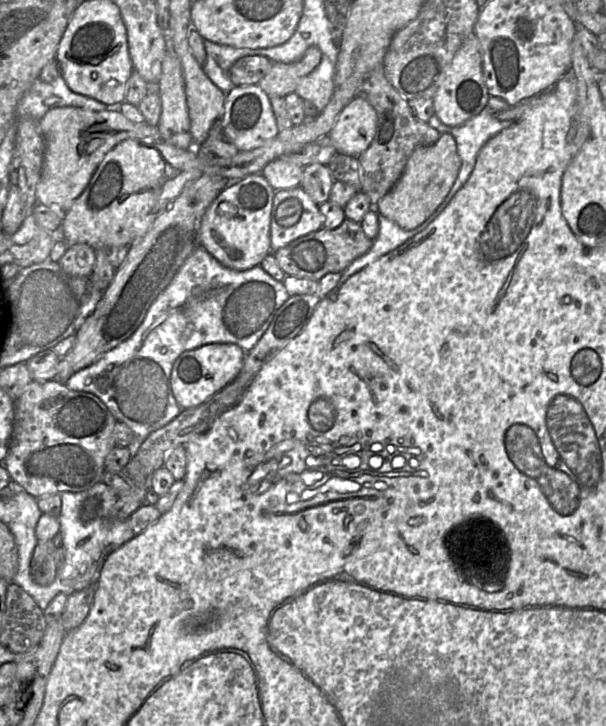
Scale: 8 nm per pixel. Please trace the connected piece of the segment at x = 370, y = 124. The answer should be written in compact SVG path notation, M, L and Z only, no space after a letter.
M354 97L341 110L328 136L337 153L357 158L373 140L376 124L373 107L366 100Z

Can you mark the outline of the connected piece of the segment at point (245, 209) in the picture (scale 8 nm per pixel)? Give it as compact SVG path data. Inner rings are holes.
M262 174L249 175L223 189L203 215L200 228L200 245L223 266L236 271L244 271L259 266L271 253L270 225L274 188Z

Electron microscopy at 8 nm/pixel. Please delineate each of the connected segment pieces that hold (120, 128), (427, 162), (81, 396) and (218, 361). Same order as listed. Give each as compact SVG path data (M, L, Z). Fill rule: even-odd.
M79 107L51 108L39 121L40 131L45 141L45 151L36 188L37 203L59 207L68 211L73 202L88 185L98 165L113 147L126 139L144 142L158 142L158 126L145 121L135 123L128 120L120 111L90 111Z
M447 133L429 146L417 147L409 156L395 185L378 201L377 213L403 230L412 230L423 223L444 201L461 165L454 138Z
M57 379L33 380L15 400L12 435L3 464L14 485L36 499L88 490L102 481L105 459L116 446L116 423L94 394L70 390Z
M213 343L183 352L174 362L170 377L173 395L182 409L206 402L240 374L246 352L237 344Z

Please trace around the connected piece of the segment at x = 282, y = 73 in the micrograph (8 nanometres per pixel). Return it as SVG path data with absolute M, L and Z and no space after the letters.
M311 46L296 62L273 63L269 72L259 81L258 86L269 97L285 98L295 92L300 81L309 75L320 61L320 50L316 46Z

